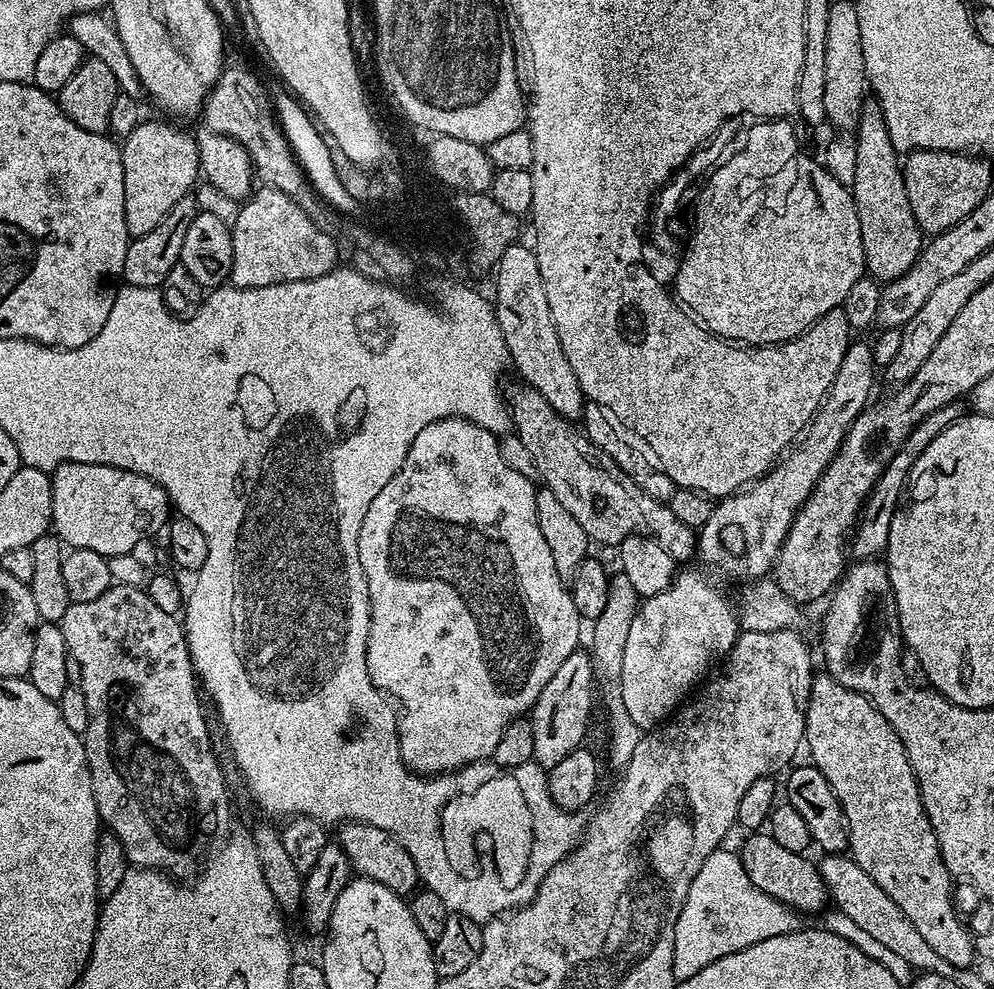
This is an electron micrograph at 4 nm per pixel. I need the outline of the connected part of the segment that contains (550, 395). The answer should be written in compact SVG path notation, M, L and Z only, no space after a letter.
M517 242L511 244L509 248L500 256L500 259L496 261L494 265L494 273L496 272L496 300L494 296L494 307L496 309L496 321L498 326L502 330L502 338L504 339L504 345L508 351L508 360L516 367L516 372L521 381L527 384L529 388L536 388L538 394L542 394L542 398L546 398L546 402L550 402L550 406L554 406L554 410L558 410L558 414L562 414L565 420L571 420L573 422L579 421L584 414L584 405L586 403L586 397L584 392L578 386L578 378L574 375L574 370L570 366L570 362L566 362L566 354L562 350L562 342L558 342L558 330L554 330L554 318L550 318L550 302L546 302L546 286L542 286L542 273L538 270L538 258L535 251L531 247L528 248L523 242Z

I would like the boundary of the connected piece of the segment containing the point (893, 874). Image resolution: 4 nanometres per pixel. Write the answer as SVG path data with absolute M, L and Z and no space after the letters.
M821 674L821 676L817 675L813 679L810 698L804 708L804 739L806 741L806 752L808 748L809 754L812 755L809 756L811 763L816 765L817 770L826 778L826 782L830 782L830 786L838 798L838 802L846 814L848 846L852 859L858 862L858 866L862 866L862 870L866 870L866 874L870 874L870 878L874 878L874 882L878 882L878 886L882 886L882 890L886 890L886 894L890 894L890 898L894 898L894 902L898 902L898 907L901 908L902 914L906 914L906 918L910 918L910 922L914 922L915 928L918 929L918 934L922 934L922 939L940 957L946 958L946 962L950 962L950 966L958 966L959 968L973 967L974 961L978 956L973 933L970 934L964 929L964 924L960 921L959 914L956 913L956 904L952 901L952 883L954 883L954 877L949 872L946 862L942 858L940 847L938 846L938 838L930 826L928 811L924 809L924 803L920 797L920 787L916 781L914 770L910 766L910 758L906 754L906 750L902 746L898 734L890 726L890 722L886 722L886 718L882 718L882 714L872 705L872 701L868 697L858 694L846 686L842 686L842 682L838 682L832 676Z

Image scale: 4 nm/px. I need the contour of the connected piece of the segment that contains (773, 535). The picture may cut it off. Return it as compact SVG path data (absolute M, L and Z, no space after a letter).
M853 342L848 345L846 358L842 358L842 366L838 368L838 374L834 374L830 390L820 403L820 408L812 415L806 434L797 439L791 451L766 475L753 480L733 496L723 497L713 507L705 524L698 529L699 559L724 572L748 576L744 578L764 578L773 571L796 512L808 501L812 487L819 482L826 466L836 456L854 418L869 407L873 399L872 387L876 384L876 371L878 365L871 343Z

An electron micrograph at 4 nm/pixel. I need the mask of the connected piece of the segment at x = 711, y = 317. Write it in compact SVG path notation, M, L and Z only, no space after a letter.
M791 119L785 124L767 124L756 128L756 131L752 132L745 152L728 164L730 168L723 168L726 174L730 170L734 172L734 184L728 182L730 180L728 176L724 178L718 174L715 180L712 180L712 184L708 186L708 190L712 192L706 192L702 200L706 208L702 209L700 223L697 224L696 240L693 241L688 259L684 262L684 269L678 278L678 294L675 299L715 336L741 346L775 346L796 340L806 329L813 328L827 312L841 307L847 292L850 291L850 286L854 286L854 282L858 282L866 272L862 254L862 230L858 226L858 210L854 206L852 193L844 182L836 181L827 172L819 159L811 160L806 153L800 152L794 128Z

